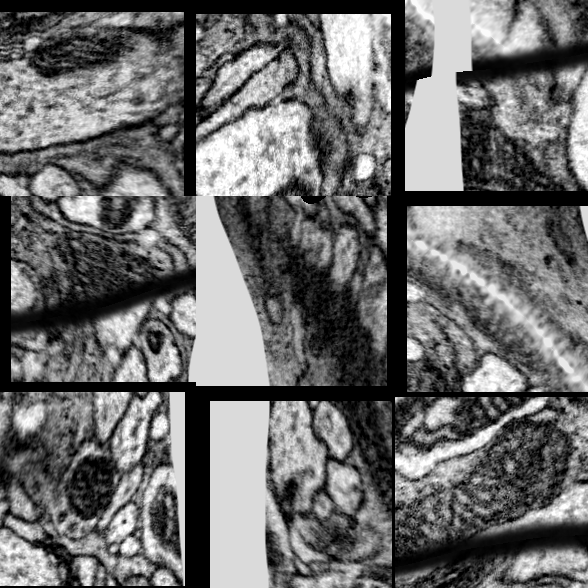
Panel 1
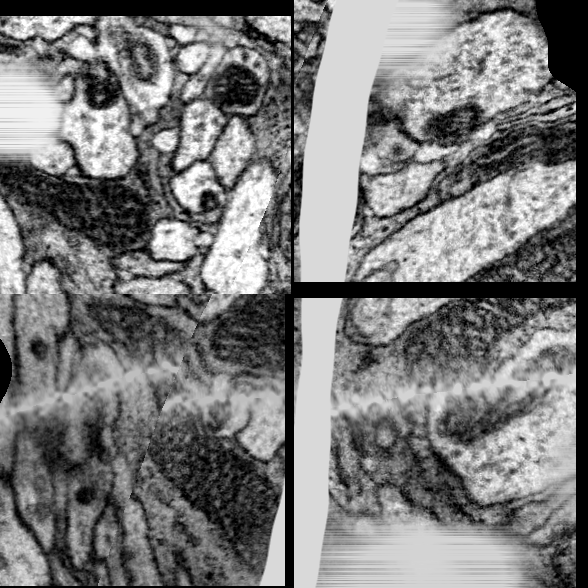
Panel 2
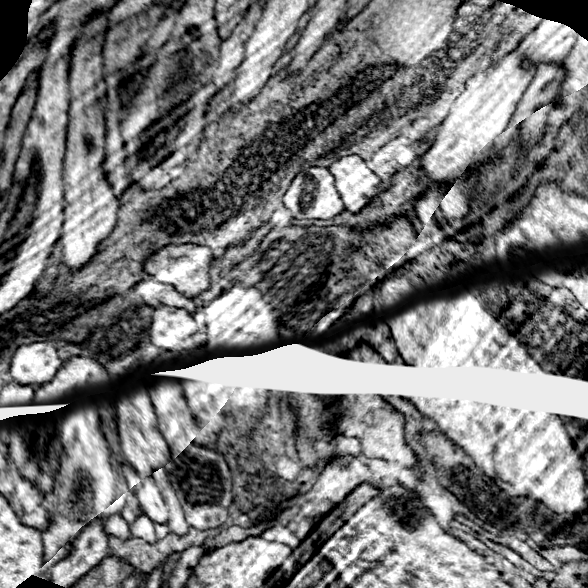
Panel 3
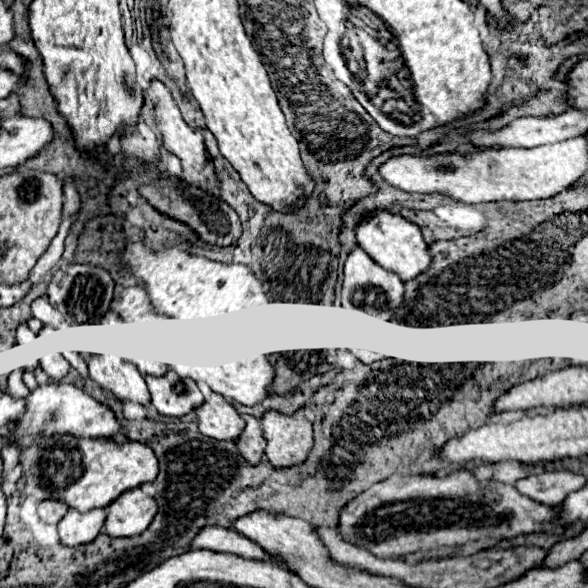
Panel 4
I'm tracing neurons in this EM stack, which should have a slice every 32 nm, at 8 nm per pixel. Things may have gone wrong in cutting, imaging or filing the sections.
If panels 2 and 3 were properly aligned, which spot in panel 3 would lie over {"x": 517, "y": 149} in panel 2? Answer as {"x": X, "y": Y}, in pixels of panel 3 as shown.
{"x": 489, "y": 500}

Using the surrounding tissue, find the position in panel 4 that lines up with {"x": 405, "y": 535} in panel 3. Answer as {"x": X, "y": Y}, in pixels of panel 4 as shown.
{"x": 111, "y": 72}

